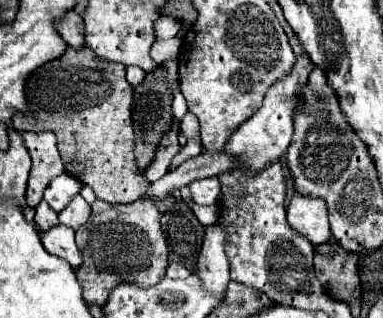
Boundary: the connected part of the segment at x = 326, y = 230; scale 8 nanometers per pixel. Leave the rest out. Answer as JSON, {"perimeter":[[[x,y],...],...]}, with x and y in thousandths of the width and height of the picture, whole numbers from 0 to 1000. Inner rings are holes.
{"perimeter":[[[768,610],[747,667],[752,704],[773,730],[799,742],[820,774],[836,774],[862,748],[862,704],[846,629]]]}

